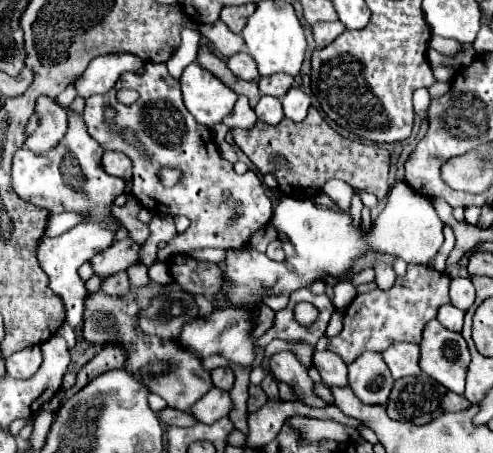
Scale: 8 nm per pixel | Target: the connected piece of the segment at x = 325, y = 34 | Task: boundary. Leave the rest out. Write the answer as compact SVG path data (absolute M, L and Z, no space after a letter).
M340 20L338 22L318 22L312 26L312 36L314 36L318 48L324 48L330 42L334 42L344 30L346 30L346 26Z

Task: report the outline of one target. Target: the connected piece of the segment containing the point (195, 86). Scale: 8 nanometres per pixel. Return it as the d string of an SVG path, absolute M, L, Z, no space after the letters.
M196 62L188 64L180 76L184 104L198 124L214 126L222 122L234 108L238 98L228 86L224 86L214 74L200 68Z

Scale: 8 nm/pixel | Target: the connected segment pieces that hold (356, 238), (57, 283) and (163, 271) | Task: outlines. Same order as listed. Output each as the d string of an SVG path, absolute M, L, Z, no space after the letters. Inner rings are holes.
M404 182L394 184L384 210L378 214L368 232L352 226L350 212L324 208L314 204L312 200L296 200L290 196L278 198L272 226L288 236L296 250L296 258L288 258L286 262L270 262L262 252L254 254L254 248L228 250L224 274L226 278L230 278L232 286L228 288L226 308L214 308L212 316L206 322L196 318L194 322L186 324L182 328L182 334L178 336L182 346L186 346L194 356L206 358L210 354L222 354L242 366L250 366L254 362L254 338L250 336L254 322L248 308L252 304L258 304L264 292L290 294L292 290L310 286L324 274L344 276L352 260L366 250L386 252L390 256L402 258L408 264L428 264L444 242L444 224L438 218L434 206L420 194L414 194L414 190L410 190L410 186L406 186ZM258 286L262 292L258 292Z
M100 220L100 222L84 222L74 226L72 230L64 232L58 238L44 236L38 244L38 262L42 270L48 274L50 290L60 296L64 308L66 308L66 322L76 328L82 324L82 310L84 310L84 296L88 294L84 288L84 282L78 276L78 268L88 262L94 254L100 254L102 250L110 248L114 244L118 222L116 220Z
M154 262L152 266L150 266L150 270L148 270L148 276L154 280L154 282L158 282L158 284L172 284L172 278L170 278L170 274L168 274L168 268L166 268L166 264L164 262Z

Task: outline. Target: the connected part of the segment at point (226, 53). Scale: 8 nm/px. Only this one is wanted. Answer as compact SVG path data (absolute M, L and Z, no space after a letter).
M220 20L214 22L214 24L200 24L198 30L200 30L200 34L202 34L204 38L210 40L210 44L214 44L214 48L216 48L224 58L230 58L232 54L244 50L242 36L230 32L228 26L222 24Z

